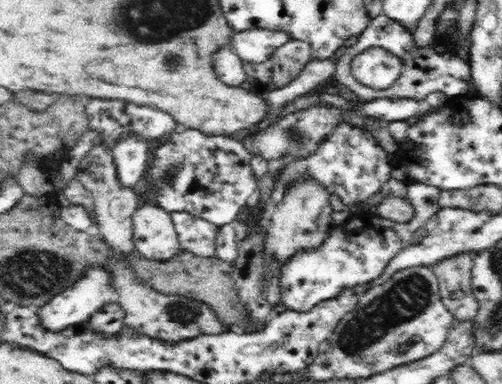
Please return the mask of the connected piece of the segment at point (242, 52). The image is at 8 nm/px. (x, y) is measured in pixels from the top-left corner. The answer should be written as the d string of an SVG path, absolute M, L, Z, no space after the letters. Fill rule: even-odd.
M253 28L234 32L228 44L242 62L258 64L266 62L274 49L286 44L289 38L286 32Z

